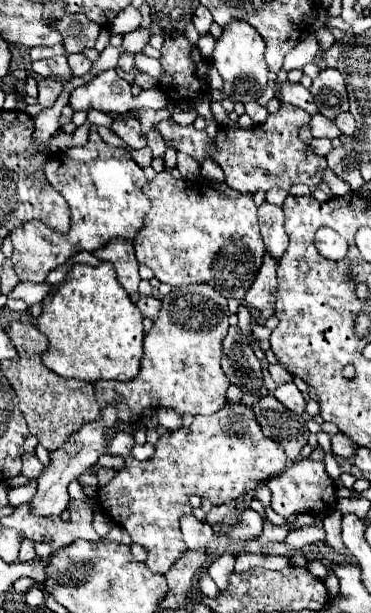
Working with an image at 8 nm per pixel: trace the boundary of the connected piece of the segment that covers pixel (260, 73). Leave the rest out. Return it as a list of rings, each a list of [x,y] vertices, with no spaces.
[[[231,23],[231,27],[223,29],[221,39],[215,43],[215,51],[213,51],[213,65],[217,67],[219,75],[223,77],[223,87],[221,93],[225,93],[225,101],[221,101],[221,105],[231,113],[235,103],[249,103],[249,101],[257,101],[267,85],[267,75],[269,69],[265,65],[263,59],[263,51],[265,51],[265,43],[261,39],[261,35],[249,25],[249,23]]]

